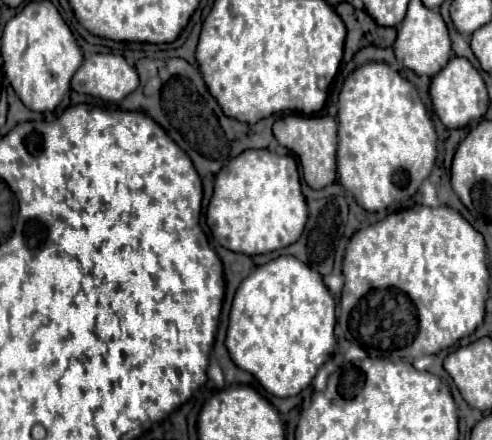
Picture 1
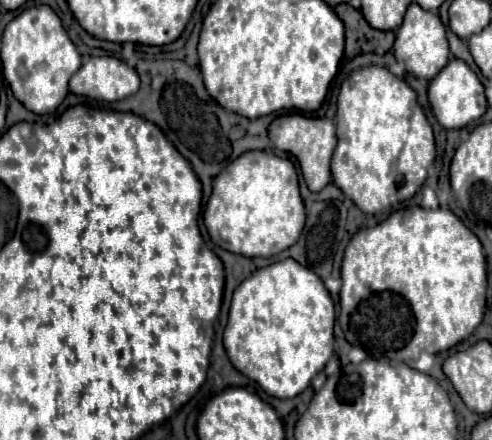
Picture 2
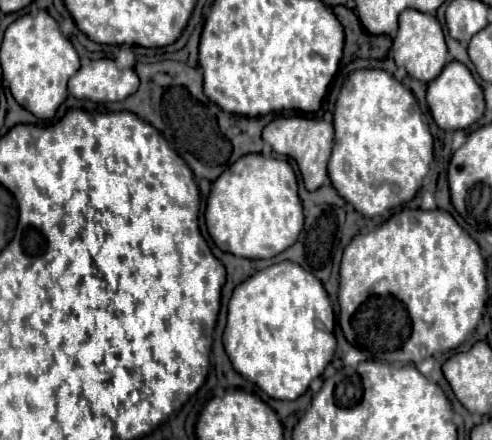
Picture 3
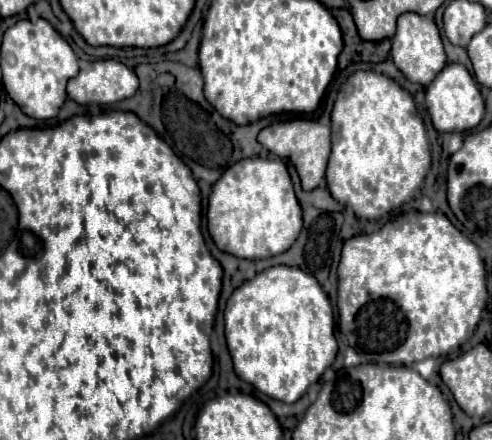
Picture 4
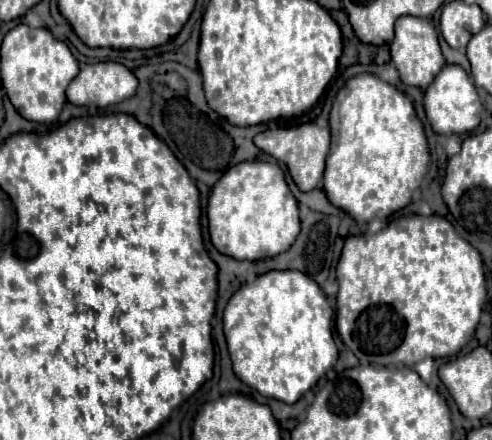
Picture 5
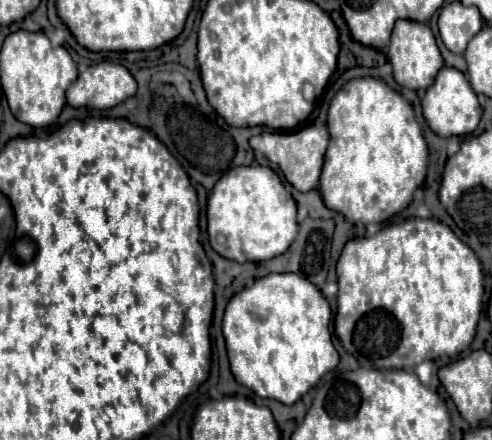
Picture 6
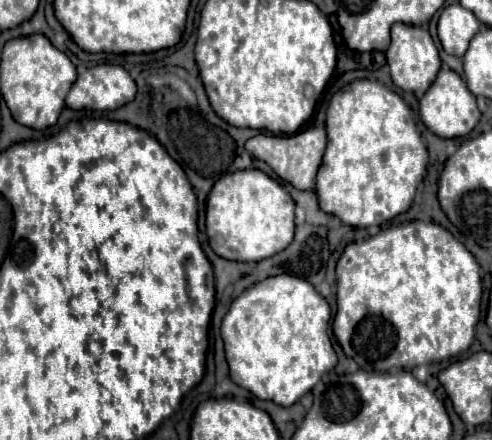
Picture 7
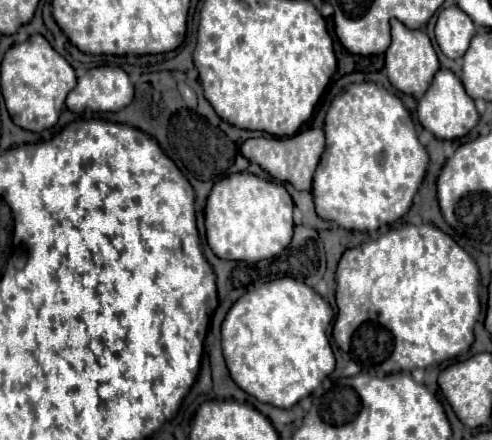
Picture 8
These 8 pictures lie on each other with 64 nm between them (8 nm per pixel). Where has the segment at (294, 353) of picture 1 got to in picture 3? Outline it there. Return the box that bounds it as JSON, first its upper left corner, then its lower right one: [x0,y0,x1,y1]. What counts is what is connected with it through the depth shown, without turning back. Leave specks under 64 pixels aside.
[224,262,334,400]

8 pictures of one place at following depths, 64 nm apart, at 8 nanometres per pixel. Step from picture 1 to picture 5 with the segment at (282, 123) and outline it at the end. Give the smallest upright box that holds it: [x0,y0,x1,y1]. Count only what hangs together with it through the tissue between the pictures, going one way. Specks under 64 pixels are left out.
[254,124,330,192]

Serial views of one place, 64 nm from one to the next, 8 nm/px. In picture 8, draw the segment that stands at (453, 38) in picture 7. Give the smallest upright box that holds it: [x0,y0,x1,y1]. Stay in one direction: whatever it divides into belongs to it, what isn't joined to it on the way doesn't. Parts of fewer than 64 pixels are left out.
[434,6,476,60]

